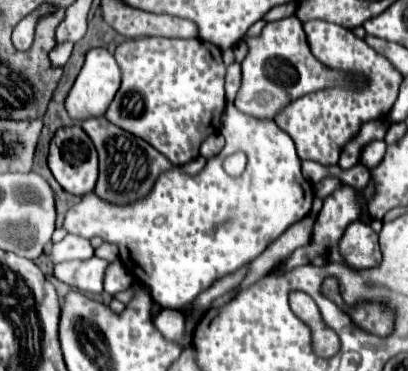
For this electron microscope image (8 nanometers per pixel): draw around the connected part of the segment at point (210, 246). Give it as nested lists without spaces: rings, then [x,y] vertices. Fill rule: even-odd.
[[[228,103],[222,113],[220,129],[224,129],[226,145],[216,157],[208,159],[206,167],[198,175],[188,175],[180,167],[172,167],[158,177],[146,197],[126,205],[110,203],[106,199],[100,199],[96,193],[88,193],[80,199],[80,203],[72,205],[64,217],[62,227],[68,233],[86,239],[98,235],[106,243],[116,245],[120,251],[120,261],[150,291],[152,301],[162,309],[186,309],[192,305],[194,299],[218,277],[228,275],[236,267],[248,265],[254,257],[258,257],[276,237],[272,231],[282,229],[284,225],[294,225],[296,221],[304,219],[312,207],[314,187],[304,179],[300,171],[300,157],[296,147],[290,135],[286,135],[272,119],[250,117]]]

